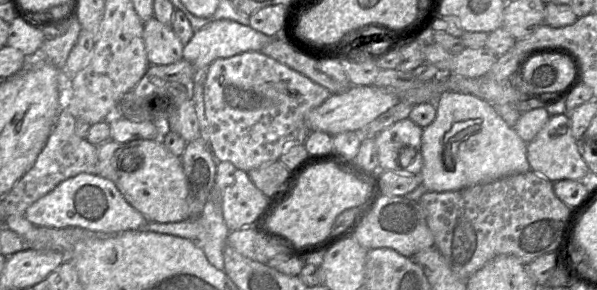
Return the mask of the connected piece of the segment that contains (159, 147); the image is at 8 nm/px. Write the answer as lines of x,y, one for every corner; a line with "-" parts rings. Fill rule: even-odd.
136,139
123,143
107,140
97,146
97,152
98,175
111,180
124,199
139,211
147,222
171,223
190,219
188,186
181,159
172,154
160,139

